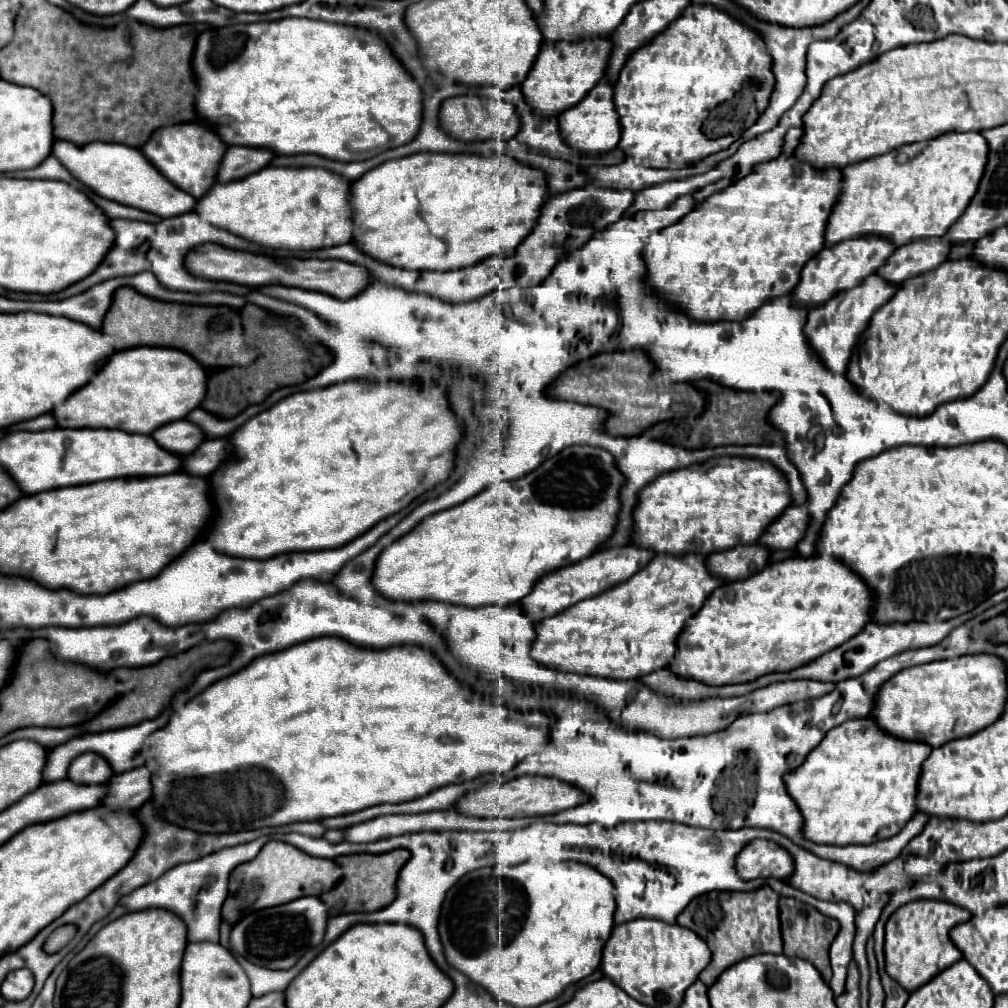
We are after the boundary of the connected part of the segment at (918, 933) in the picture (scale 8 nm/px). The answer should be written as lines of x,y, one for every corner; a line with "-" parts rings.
919,900
901,906
885,924
885,970
907,992
927,984
933,976
961,960
961,952
949,938
949,930
963,924
971,914
959,906
937,900

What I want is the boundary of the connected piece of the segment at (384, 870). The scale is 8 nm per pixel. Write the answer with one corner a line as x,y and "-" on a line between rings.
393,850
385,854
353,854
353,856
335,858
335,864
343,868
343,878
333,890
321,896
321,900
327,904
329,916
381,910
389,900
393,900
397,872
403,868
407,860
409,860
407,850

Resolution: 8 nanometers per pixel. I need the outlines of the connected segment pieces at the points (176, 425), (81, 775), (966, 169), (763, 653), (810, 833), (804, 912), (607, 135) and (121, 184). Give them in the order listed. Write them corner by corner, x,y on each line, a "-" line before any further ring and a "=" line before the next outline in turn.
175,420
175,422
169,422
165,426
159,426
151,438
167,452
173,452
173,454
189,454
197,448
197,444
203,442
203,436
201,436
201,430
187,422
187,420
=
87,752
77,756
77,760
73,760
67,778
73,780
75,784
103,784
111,778
111,774
113,772
105,762
105,758
101,760
101,756
=
961,132
939,136
937,140
925,140
909,146
901,146
885,156
875,156
843,168
841,192
833,206
825,226
825,246
835,246
843,240
855,240
863,236
881,236
893,246
903,246
919,238
937,238
965,212
981,180
987,162
987,142
979,132
=
833,556
785,558
785,560
769,564
765,570
749,576
749,580
735,580
733,584
725,582
723,586
715,588
713,594
705,600
703,608
685,622
683,632
677,636
677,652
673,654
673,660
669,662
669,666
673,668
673,672
677,672
677,676
693,676
693,680
705,680
705,684
745,684
745,682
757,680
757,676
763,676
769,672
789,672
793,668
799,668
801,664
809,664
809,660
815,660
817,656
841,646
845,640
849,640
857,632
861,632
861,628
869,622
871,604
873,604
873,600
871,600
869,588
863,584
863,580
859,580
859,576
855,572
849,572
849,568
845,568
845,564
839,564
=
861,718
861,720
849,720
833,730
829,730
825,734
825,740
821,740
821,744
817,744
817,748
813,748
813,752
809,752
809,758
805,758
805,762
801,764
801,768
795,768
793,772
785,772
783,780
785,780
785,788
789,790
789,796
795,800
795,804
799,806
799,812
805,820
801,832
805,832
805,838
815,842
815,844
833,844
833,846
845,846
845,844
871,844
883,838
891,838
895,836
905,822
915,814
915,794
917,794
917,778
921,774
921,762
929,756
931,746
921,744
921,742
905,742
899,738
893,738
889,734
885,734
883,730
879,730
869,718
=
783,900
779,904
779,920
781,920
781,936
783,936
783,954
799,956
807,962
811,962
825,982
831,978
831,966
829,966
829,946
839,932
839,922
833,918
827,918
819,914
813,906
795,902
795,900
=
601,80
591,92
587,92
581,104
561,114
559,124
561,124
561,132
565,132
565,144
577,148
577,152
581,154
591,156
591,154
603,154
613,150
619,142
619,116
613,106
613,86
=
57,140
53,144
53,156
71,172
75,180
85,184
97,196
119,202
123,206
131,206
137,210
157,214
161,218
169,218
191,212
197,202
191,194
179,190
165,176
161,176
137,148
129,148
125,144
89,142
79,146
69,140

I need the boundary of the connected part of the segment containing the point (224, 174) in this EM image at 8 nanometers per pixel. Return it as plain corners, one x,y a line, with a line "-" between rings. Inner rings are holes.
229,146
221,164
219,164
217,182
225,184
231,180
239,180
239,178
245,178
249,174
255,174
255,172
263,170
271,158
273,158
273,154
265,152
265,150

